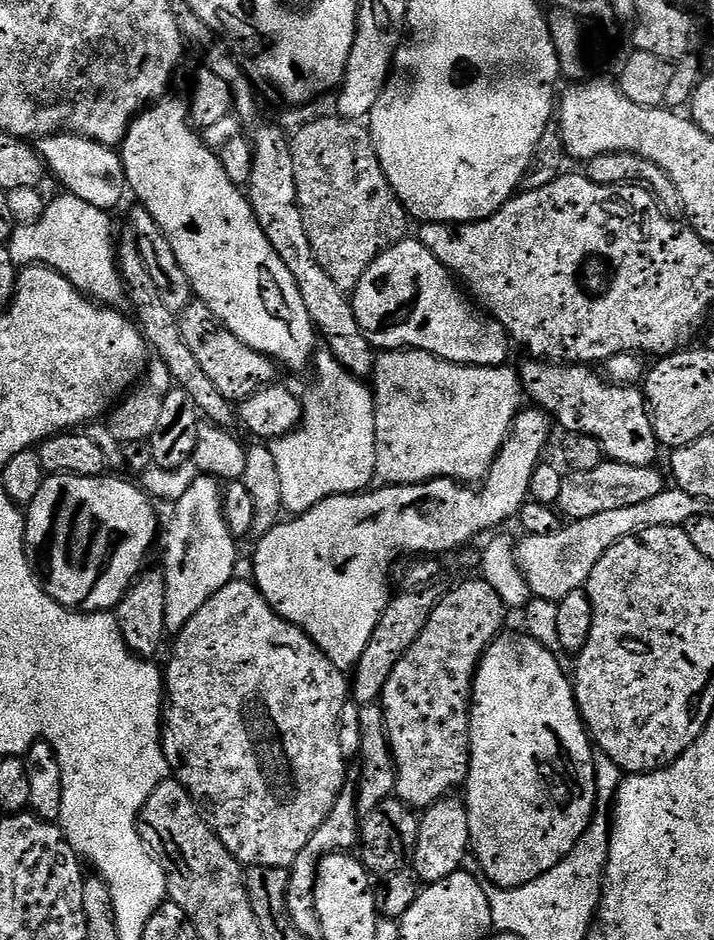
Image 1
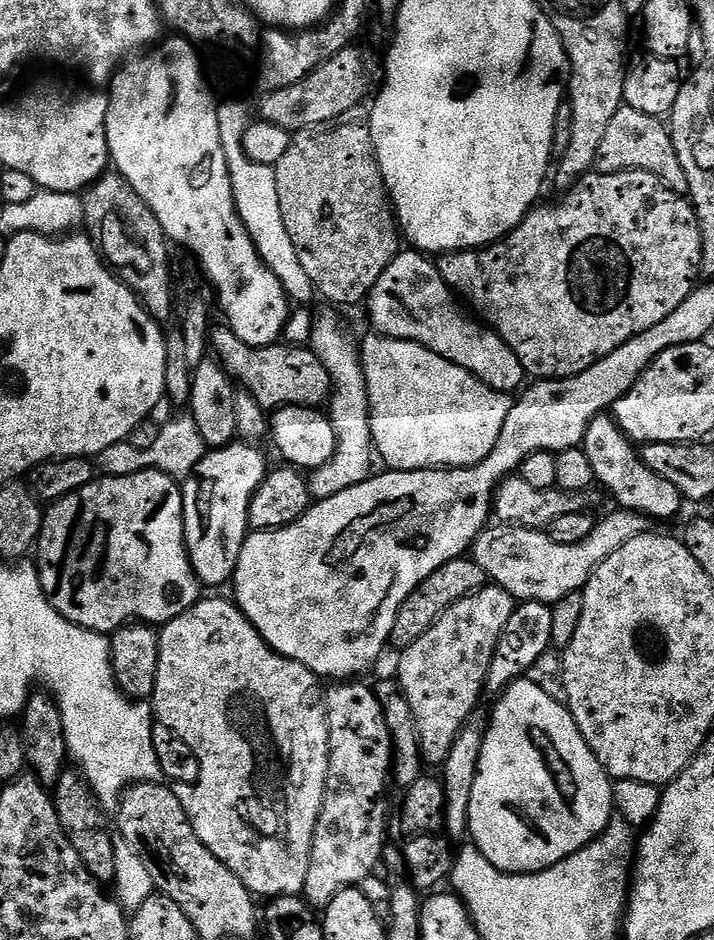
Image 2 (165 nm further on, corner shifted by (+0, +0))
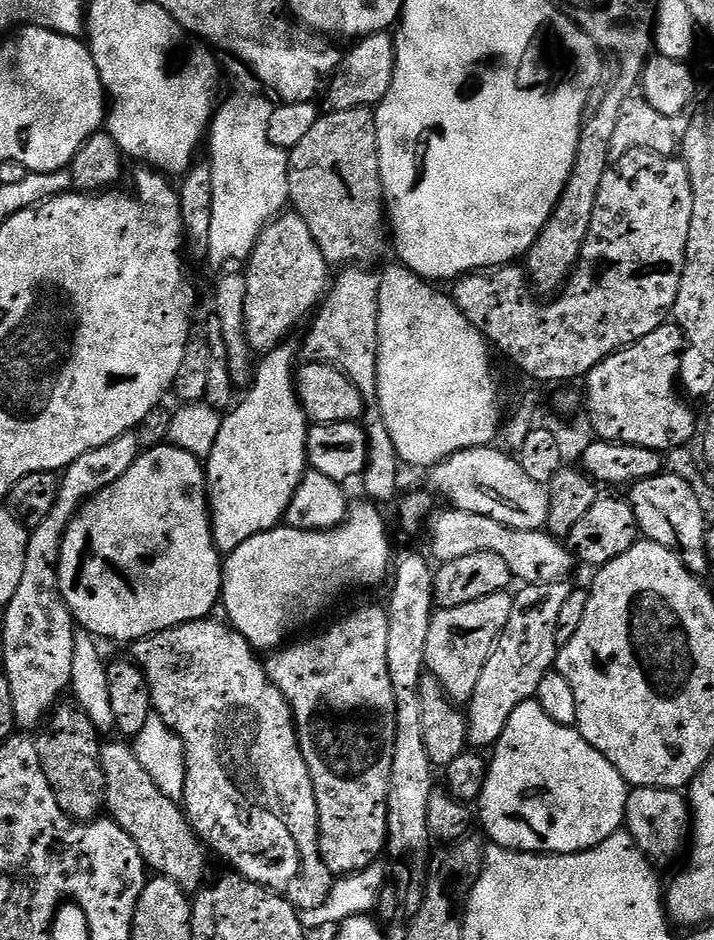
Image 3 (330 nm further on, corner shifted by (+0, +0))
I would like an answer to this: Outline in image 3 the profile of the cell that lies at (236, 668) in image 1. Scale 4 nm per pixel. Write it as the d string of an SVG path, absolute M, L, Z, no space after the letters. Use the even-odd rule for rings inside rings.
M216 618L192 620L188 624L179 624L177 628L168 628L164 632L157 632L154 636L137 640L131 645L131 648L131 659L147 677L155 715L162 717L168 727L175 732L176 737L184 743L186 786L184 787L182 808L193 831L212 852L213 850L216 851L232 867L229 869L245 876L250 882L262 885L263 888L271 888L273 892L281 894L288 893L295 883L302 882L308 875L310 860L307 855L300 856L300 844L292 837L287 822L280 815L284 812L284 804L308 804L308 806L312 806L316 803L316 795L312 793L312 779L300 749L300 739L296 736L296 721L292 718L292 707L289 706L288 699L272 683L272 679L268 676L267 667L262 663L262 660L256 657L259 655L245 636L227 623L221 622L219 624Z

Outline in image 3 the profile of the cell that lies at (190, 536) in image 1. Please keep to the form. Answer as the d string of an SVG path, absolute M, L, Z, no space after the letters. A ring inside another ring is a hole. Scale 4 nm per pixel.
M285 342L285 343L278 345L274 350L270 350L269 352L263 353L263 355L259 357L258 363L255 365L255 368L254 368L254 375L251 379L250 387L247 389L247 392L246 392L248 393L248 397L246 397L245 400L242 401L240 405L239 403L237 403L235 407L233 407L231 411L229 411L227 415L225 415L223 419L221 419L220 429L218 430L218 439L216 439L216 441L214 442L214 450L210 450L210 454L206 458L206 475L208 478L208 506L210 509L210 515L212 517L212 537L214 538L214 542L216 543L216 549L222 554L227 554L227 553L233 552L234 550L238 550L238 546L242 546L242 542L246 542L250 538L254 538L254 534L262 534L263 532L269 532L271 528L277 527L277 525L279 525L281 521L285 519L285 516L287 514L287 508L290 506L291 500L295 496L295 491L298 490L298 486L306 473L306 465L309 463L308 461L308 431L310 429L310 421L308 417L305 416L304 414L304 407L300 405L300 397L298 395L298 380L297 380L297 377L294 375L294 368L292 372L292 359L294 359L295 356L298 356L297 345L295 348L295 346L292 345L292 342Z

